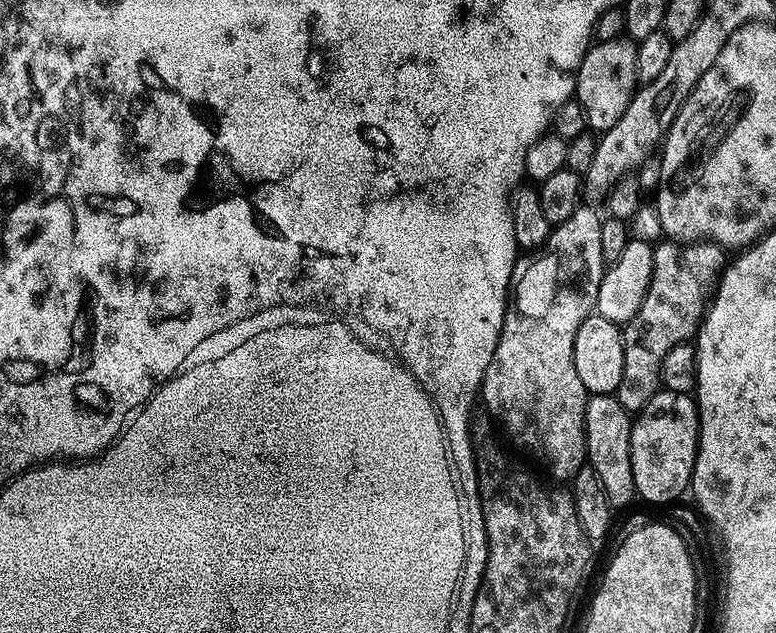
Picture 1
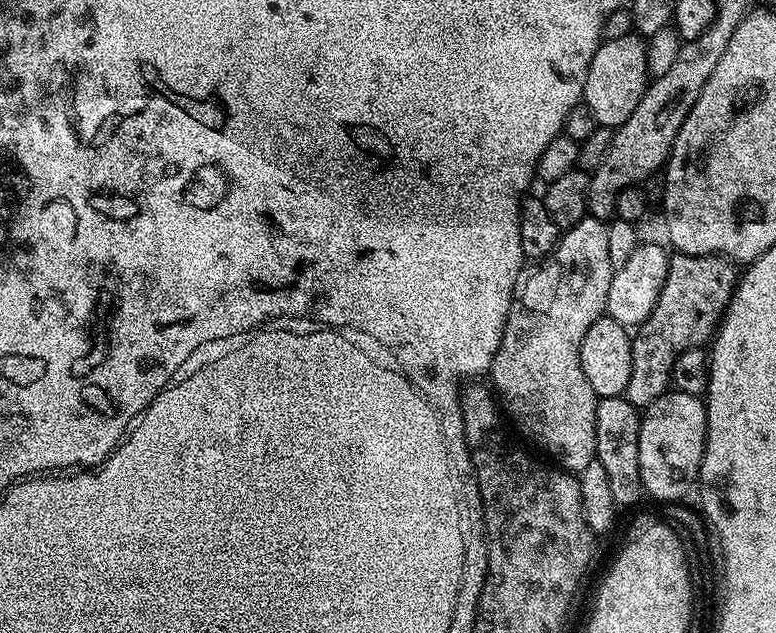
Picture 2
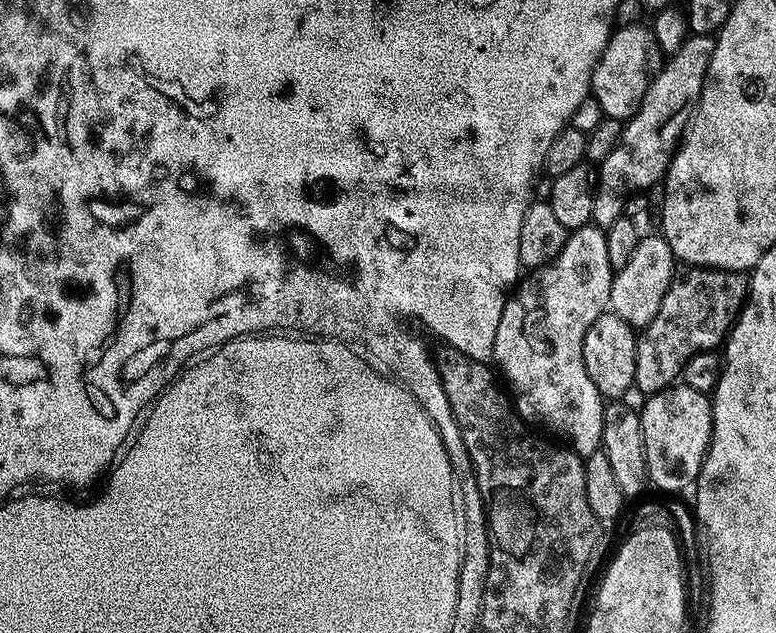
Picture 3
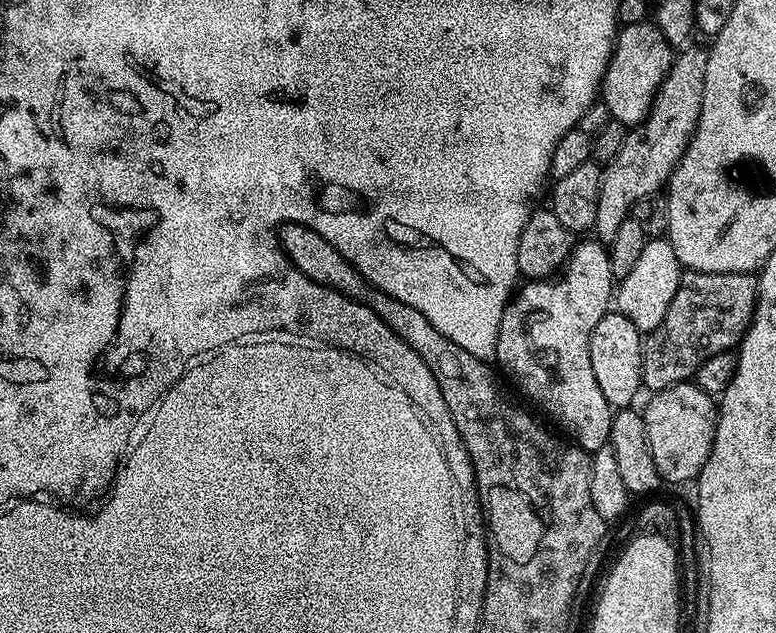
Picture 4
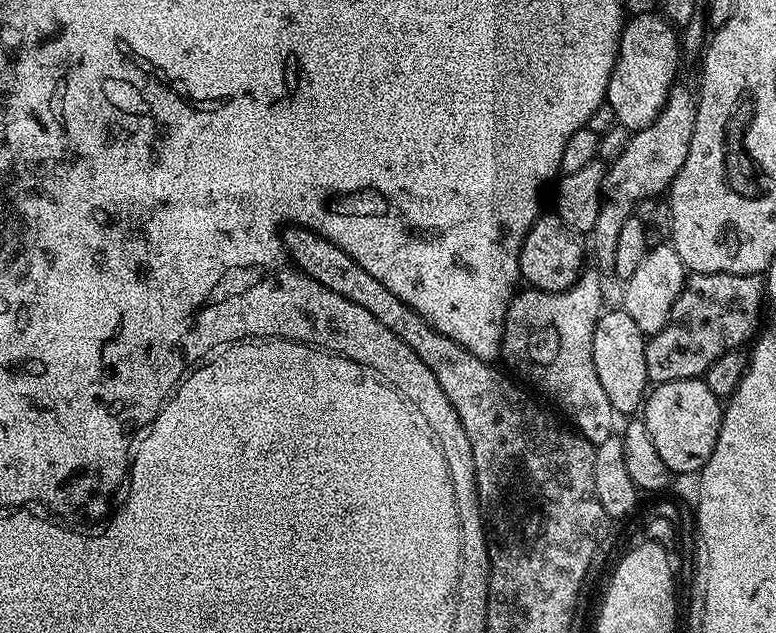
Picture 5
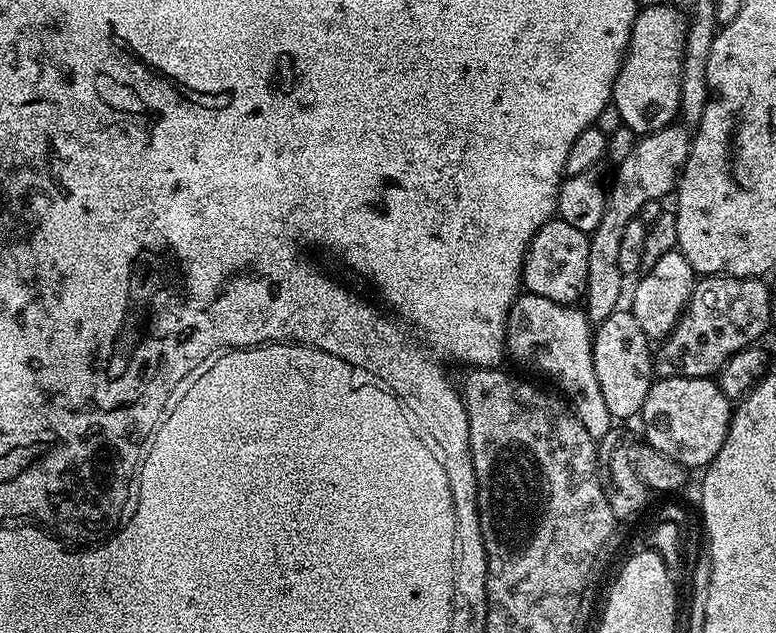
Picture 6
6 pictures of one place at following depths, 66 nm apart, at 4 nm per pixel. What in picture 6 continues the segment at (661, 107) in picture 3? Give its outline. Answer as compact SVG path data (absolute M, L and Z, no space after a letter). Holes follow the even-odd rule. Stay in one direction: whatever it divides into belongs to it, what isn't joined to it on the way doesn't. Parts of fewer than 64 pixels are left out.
M673 122L667 124L662 130L651 132L649 136L639 137L634 147L630 150L630 154L626 154L626 158L622 158L622 162L615 165L616 181L613 184L611 181L610 184L606 214L602 214L602 222L598 222L598 226L590 233L588 238L590 242L590 274L588 275L588 291L586 293L586 311L588 319L593 325L601 324L606 318L610 318L612 312L617 311L621 307L620 295L624 292L626 278L622 274L622 270L618 270L618 250L620 249L620 243L622 243L622 234L626 231L626 225L631 220L639 217L642 206L646 202L655 199L663 201L667 192L669 195L675 189L683 173L689 147L689 129L683 123Z

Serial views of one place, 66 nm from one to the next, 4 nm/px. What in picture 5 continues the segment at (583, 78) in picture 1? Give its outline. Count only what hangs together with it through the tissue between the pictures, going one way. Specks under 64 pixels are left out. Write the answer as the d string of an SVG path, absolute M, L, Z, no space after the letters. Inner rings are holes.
M647 12L631 17L620 31L620 49L614 62L614 70L610 78L608 95L606 102L614 106L616 123L626 126L629 133L642 130L658 118L658 114L664 109L665 102L668 101L670 90L677 83L676 67L682 61L682 40L677 29L664 19L663 15L656 12Z

